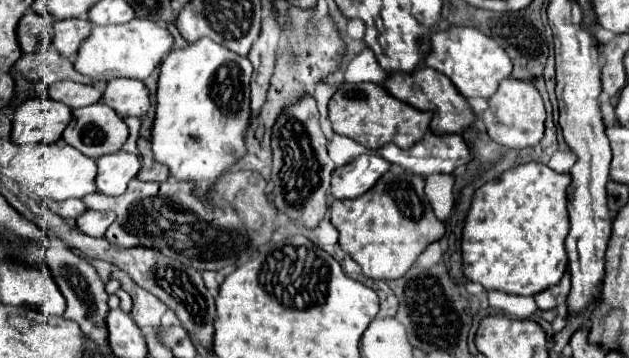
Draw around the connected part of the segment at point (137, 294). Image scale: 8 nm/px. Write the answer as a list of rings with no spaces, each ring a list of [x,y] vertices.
[[[113,269],[109,273],[109,279],[117,279],[121,283],[121,287],[131,296],[133,300],[131,317],[141,329],[161,325],[161,317],[167,311],[167,307],[158,298],[143,287],[135,285],[135,281],[131,281],[131,277],[127,277],[127,273],[123,273],[121,269]]]

